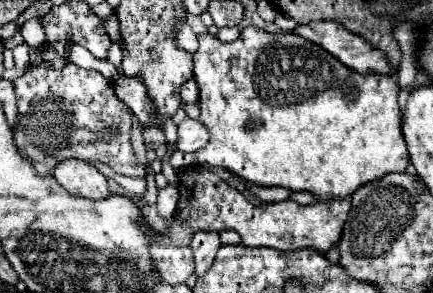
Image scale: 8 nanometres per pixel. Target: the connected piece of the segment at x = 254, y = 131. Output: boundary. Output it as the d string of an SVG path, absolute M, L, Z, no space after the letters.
M258 27L242 29L234 43L222 43L202 33L198 35L198 51L192 59L194 79L200 89L200 121L210 131L206 147L194 153L200 165L224 167L262 187L318 193L320 199L348 197L354 189L376 177L406 169L408 151L400 125L400 87L394 77L362 75L294 33L266 33Z

